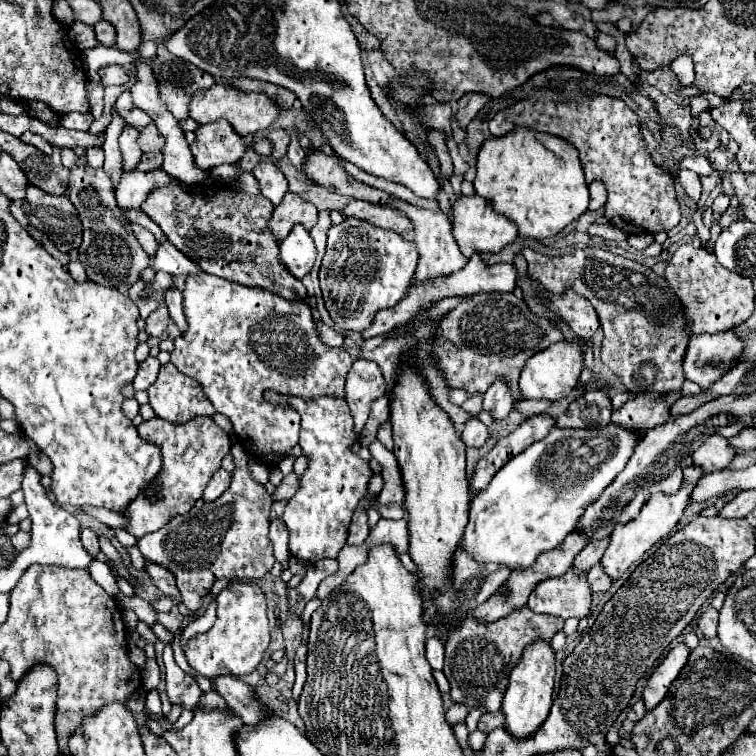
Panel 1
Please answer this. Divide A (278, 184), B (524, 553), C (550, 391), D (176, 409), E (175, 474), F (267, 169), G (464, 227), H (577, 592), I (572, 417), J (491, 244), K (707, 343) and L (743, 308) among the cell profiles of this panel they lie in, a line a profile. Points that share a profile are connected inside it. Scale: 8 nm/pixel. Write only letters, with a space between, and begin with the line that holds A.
A F
B
C
D
E
G J
H
I
K
L

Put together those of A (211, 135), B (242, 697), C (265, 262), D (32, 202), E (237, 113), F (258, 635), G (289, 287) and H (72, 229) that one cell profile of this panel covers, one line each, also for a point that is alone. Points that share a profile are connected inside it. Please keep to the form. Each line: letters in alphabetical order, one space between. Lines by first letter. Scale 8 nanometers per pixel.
A
B
C G
D H
E
F

